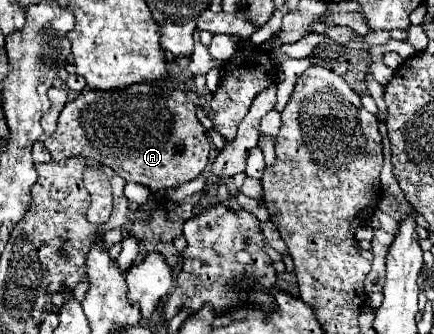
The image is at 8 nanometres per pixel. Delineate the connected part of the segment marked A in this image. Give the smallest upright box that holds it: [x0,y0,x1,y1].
[44,84,210,192]

